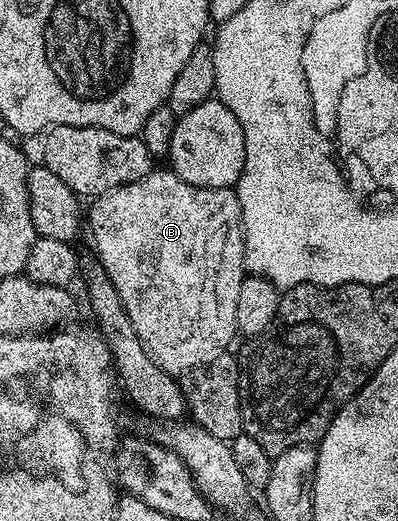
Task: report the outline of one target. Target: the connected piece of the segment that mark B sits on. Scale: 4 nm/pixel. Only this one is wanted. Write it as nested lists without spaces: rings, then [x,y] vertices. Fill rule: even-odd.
[[[154,169],[142,177],[138,183],[128,183],[96,196],[92,200],[93,208],[87,211],[87,231],[93,234],[95,258],[101,262],[107,277],[111,277],[111,285],[119,293],[123,306],[127,309],[127,317],[131,317],[131,325],[135,325],[135,333],[139,333],[139,341],[143,341],[143,349],[147,349],[147,357],[159,365],[167,373],[175,377],[184,376],[185,372],[195,369],[195,365],[203,365],[216,355],[230,350],[229,342],[238,334],[235,321],[235,308],[239,302],[239,285],[247,274],[245,270],[245,230],[241,224],[239,197],[232,187],[196,187],[180,179],[172,169]]]

